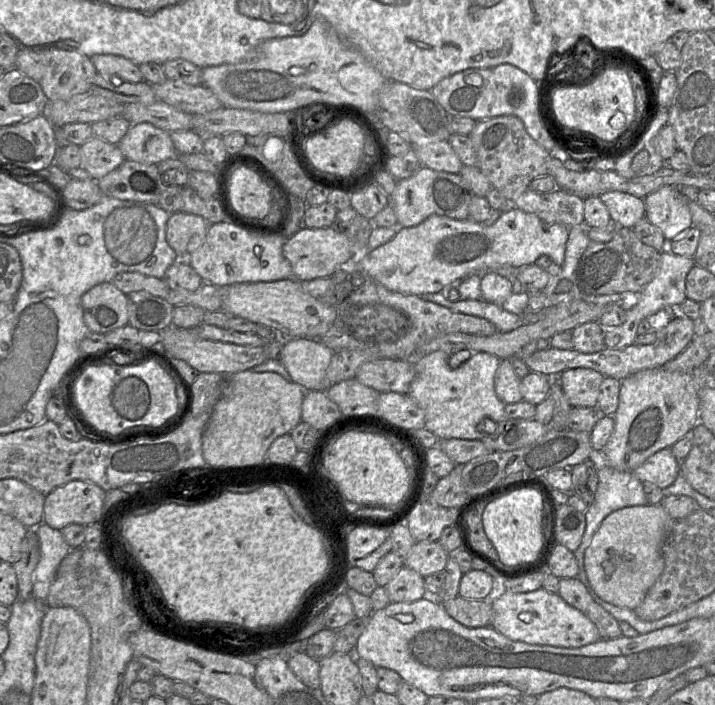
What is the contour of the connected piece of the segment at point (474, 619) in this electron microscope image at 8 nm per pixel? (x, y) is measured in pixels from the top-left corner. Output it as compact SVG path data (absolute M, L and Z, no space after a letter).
M457 596L441 603L450 617L469 628L490 626L492 606L490 599L469 600Z

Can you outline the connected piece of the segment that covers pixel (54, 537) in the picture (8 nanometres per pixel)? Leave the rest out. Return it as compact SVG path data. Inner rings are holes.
M44 522L35 528L39 540L40 559L33 572L32 597L44 604L58 566L71 551L60 530Z

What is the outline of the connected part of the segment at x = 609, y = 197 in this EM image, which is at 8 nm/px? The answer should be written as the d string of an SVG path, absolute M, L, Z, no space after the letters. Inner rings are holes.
M611 191L602 194L600 199L607 207L611 219L622 227L633 228L645 218L644 198L621 191Z

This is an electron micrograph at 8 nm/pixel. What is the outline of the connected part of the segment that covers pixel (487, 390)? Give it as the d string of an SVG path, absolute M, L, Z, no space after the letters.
M438 350L412 358L415 376L408 395L424 412L425 428L439 440L481 440L491 435L477 430L477 424L483 418L491 418L496 423L507 420L506 404L498 398L494 386L495 373L501 359L490 353L473 352L464 364L453 370L447 366L447 357L455 352Z

